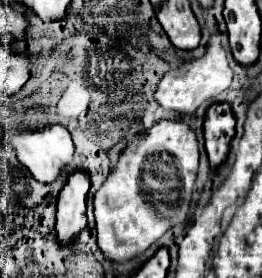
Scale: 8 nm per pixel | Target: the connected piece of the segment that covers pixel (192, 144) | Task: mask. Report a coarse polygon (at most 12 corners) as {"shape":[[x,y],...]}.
{"shape":[[162,120],[94,194],[108,262],[144,254],[190,212],[198,140]]}

